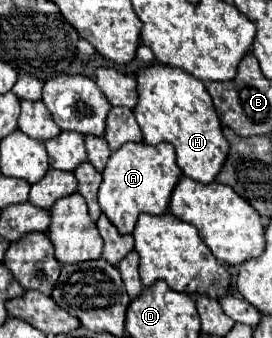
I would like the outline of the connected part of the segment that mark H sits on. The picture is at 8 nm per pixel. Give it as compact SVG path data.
M153 64L139 70L137 90L139 102L133 114L141 126L143 140L151 146L161 142L173 144L177 150L177 166L185 176L201 184L215 182L215 176L221 172L227 160L229 142L223 136L219 114L213 108L213 100L207 94L205 84L181 68Z

